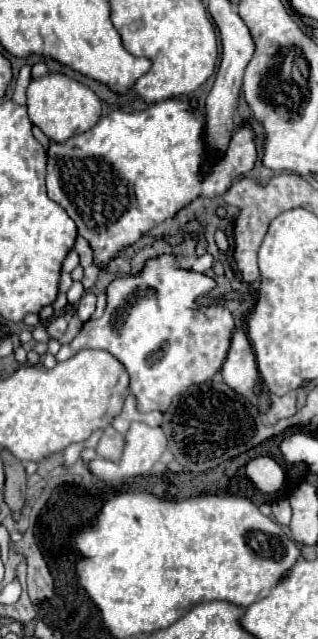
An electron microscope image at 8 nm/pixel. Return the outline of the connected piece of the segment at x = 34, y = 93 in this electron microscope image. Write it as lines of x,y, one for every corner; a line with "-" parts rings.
46,75
42,79
30,81
28,85
28,115
30,121
40,127
40,131
50,141
68,141
76,133
88,131
102,117
102,103
86,85
66,77
66,75

